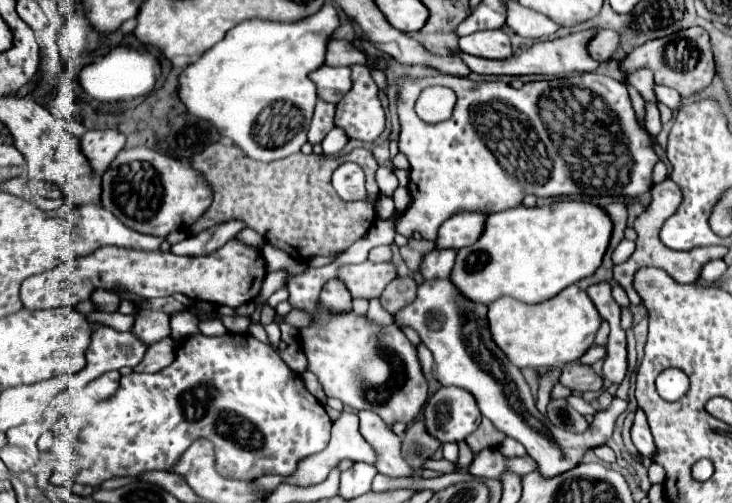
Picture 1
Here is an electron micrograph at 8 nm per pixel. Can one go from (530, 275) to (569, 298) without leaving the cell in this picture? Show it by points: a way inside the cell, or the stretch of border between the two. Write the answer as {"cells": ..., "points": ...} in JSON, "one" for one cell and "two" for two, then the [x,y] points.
{"cells":"two","points":[[487,306],[490,303],[496,302],[496,299],[505,296],[517,299],[522,303],[541,303],[555,297],[566,287],[577,284]]}

